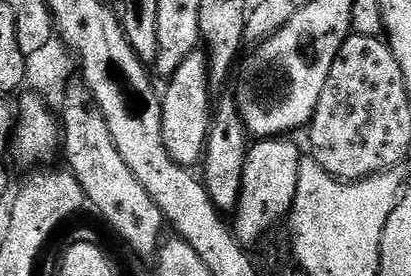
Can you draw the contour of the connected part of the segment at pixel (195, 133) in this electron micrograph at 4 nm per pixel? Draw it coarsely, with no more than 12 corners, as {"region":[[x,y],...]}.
{"region":[[182,60],[162,90],[162,132],[179,166],[201,165],[212,128],[208,60]]}

